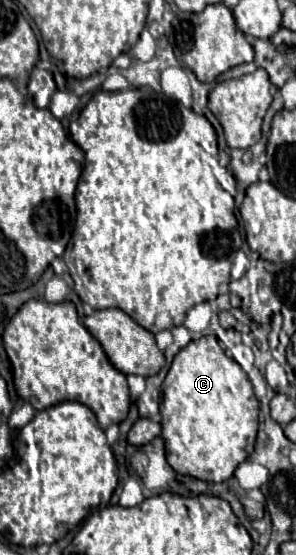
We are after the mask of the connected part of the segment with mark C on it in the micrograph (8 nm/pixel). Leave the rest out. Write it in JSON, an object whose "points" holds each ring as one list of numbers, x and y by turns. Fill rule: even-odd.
{"points":[[214,335,190,341,180,349,162,383,162,439,166,443,166,459,176,473,196,477,200,481,222,483,234,475,234,469,250,457,258,433,258,399,244,369,222,351]]}

